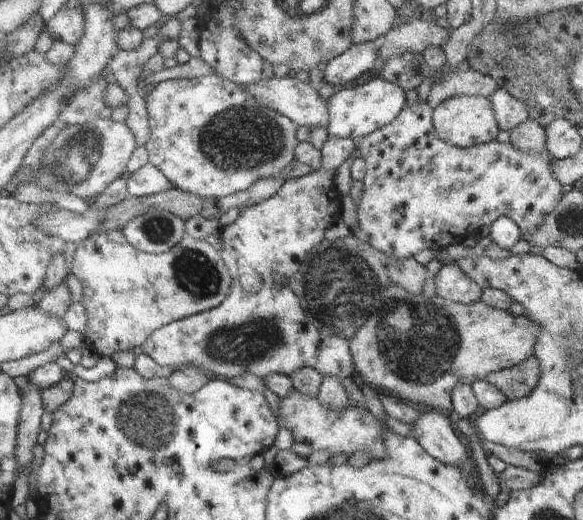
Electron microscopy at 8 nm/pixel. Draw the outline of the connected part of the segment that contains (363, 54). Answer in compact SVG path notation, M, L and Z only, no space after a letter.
M378 43L352 45L343 55L327 63L322 85L334 85L340 89L376 73L380 63L377 59Z

